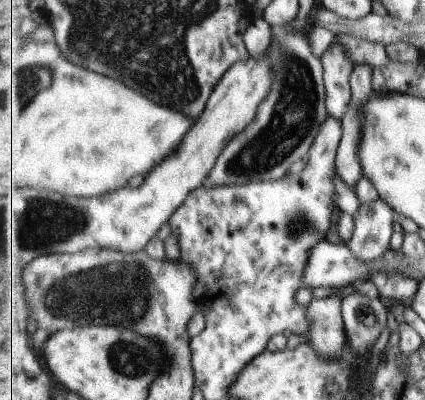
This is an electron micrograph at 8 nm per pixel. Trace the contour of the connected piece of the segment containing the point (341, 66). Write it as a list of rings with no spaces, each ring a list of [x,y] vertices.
[[[336,39],[326,44],[327,49],[321,59],[324,64],[324,83],[326,86],[326,105],[328,114],[333,118],[342,120],[347,114],[349,103],[352,99],[350,76],[354,69],[354,63],[343,44]]]

